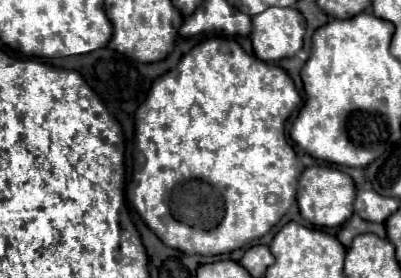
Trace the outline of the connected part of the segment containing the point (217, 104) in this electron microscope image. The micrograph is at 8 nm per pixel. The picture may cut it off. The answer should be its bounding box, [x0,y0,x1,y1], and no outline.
[128,38,302,256]

